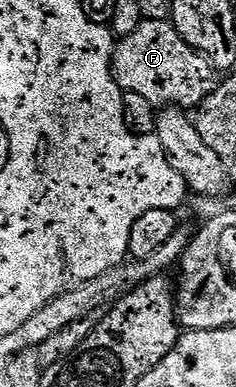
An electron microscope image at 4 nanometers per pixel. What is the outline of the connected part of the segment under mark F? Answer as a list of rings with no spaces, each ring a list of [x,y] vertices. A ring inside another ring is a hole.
[[[152,19],[150,21],[140,21],[138,27],[119,41],[114,47],[114,79],[127,95],[135,94],[138,98],[143,98],[146,102],[151,102],[157,108],[197,108],[216,88],[214,74],[216,67],[209,62],[204,55],[191,48],[180,36],[180,32],[174,27],[173,21],[162,21]]]

